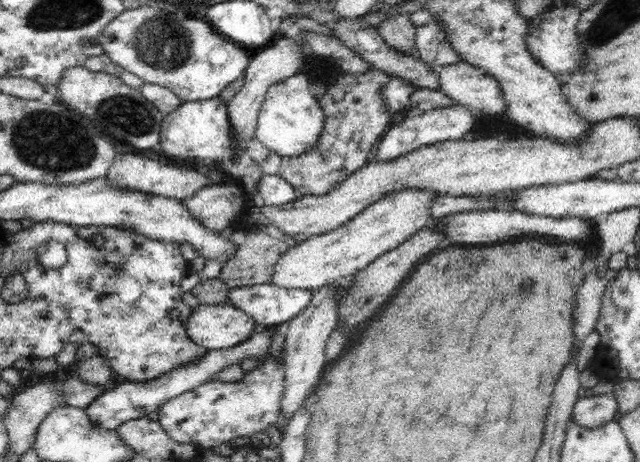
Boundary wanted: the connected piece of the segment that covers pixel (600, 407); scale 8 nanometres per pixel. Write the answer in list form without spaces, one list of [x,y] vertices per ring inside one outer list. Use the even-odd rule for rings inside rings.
[[[613,395],[578,397],[571,409],[571,418],[583,428],[596,428],[613,420],[617,410],[617,398]]]

